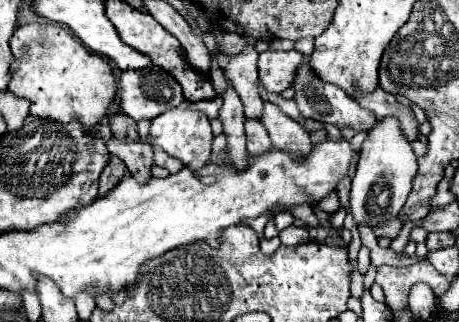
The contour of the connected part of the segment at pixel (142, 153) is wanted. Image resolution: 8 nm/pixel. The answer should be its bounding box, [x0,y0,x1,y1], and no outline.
[106,138,154,182]

